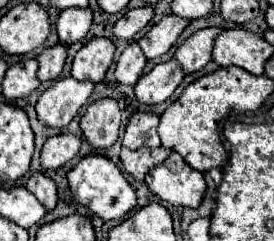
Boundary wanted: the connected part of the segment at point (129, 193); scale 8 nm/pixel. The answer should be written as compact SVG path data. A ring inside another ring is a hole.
M90 153L78 161L68 171L68 183L74 199L88 207L92 213L96 213L102 221L112 221L112 219L124 219L128 211L136 205L136 191L132 185L126 181L122 171L104 155L100 153Z

